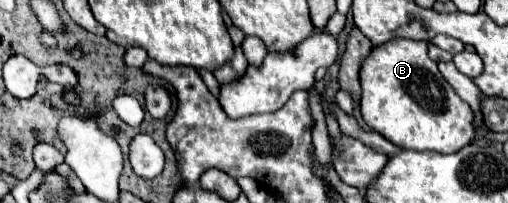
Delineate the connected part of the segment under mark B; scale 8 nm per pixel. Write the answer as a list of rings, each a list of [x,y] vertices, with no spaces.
[[[390,40],[382,46],[376,46],[370,56],[364,60],[360,70],[362,80],[362,118],[364,122],[382,134],[386,140],[396,144],[398,148],[406,150],[436,150],[442,154],[452,154],[462,150],[464,146],[472,144],[476,138],[476,124],[474,124],[474,110],[446,84],[440,76],[436,62],[430,60],[426,42],[414,40]]]

